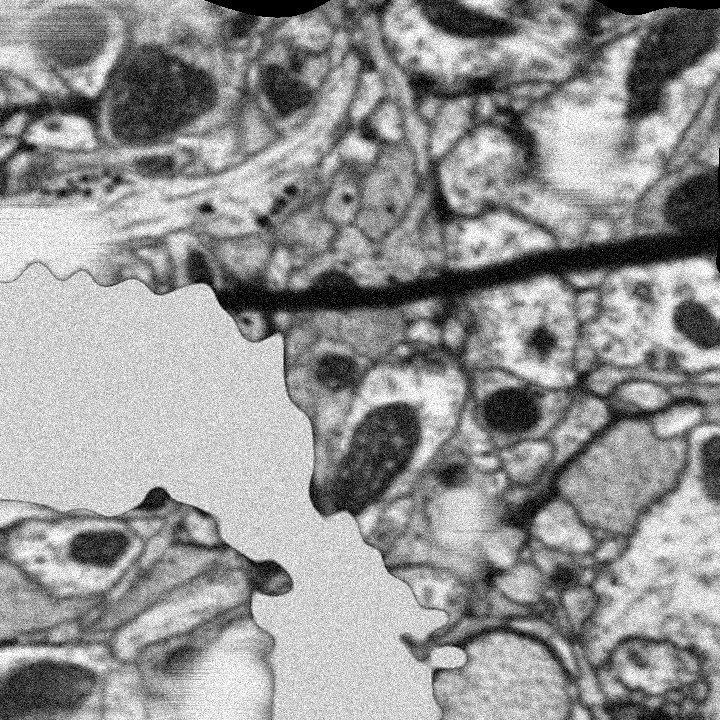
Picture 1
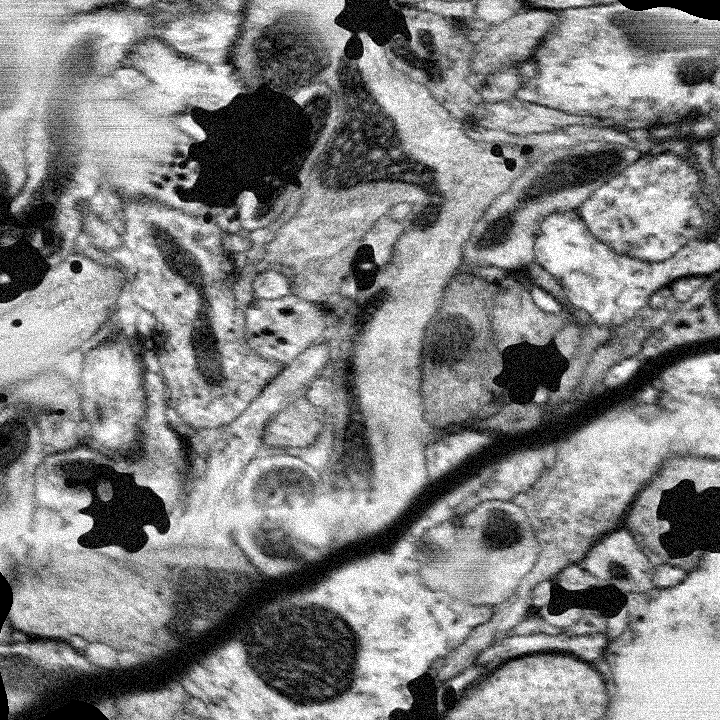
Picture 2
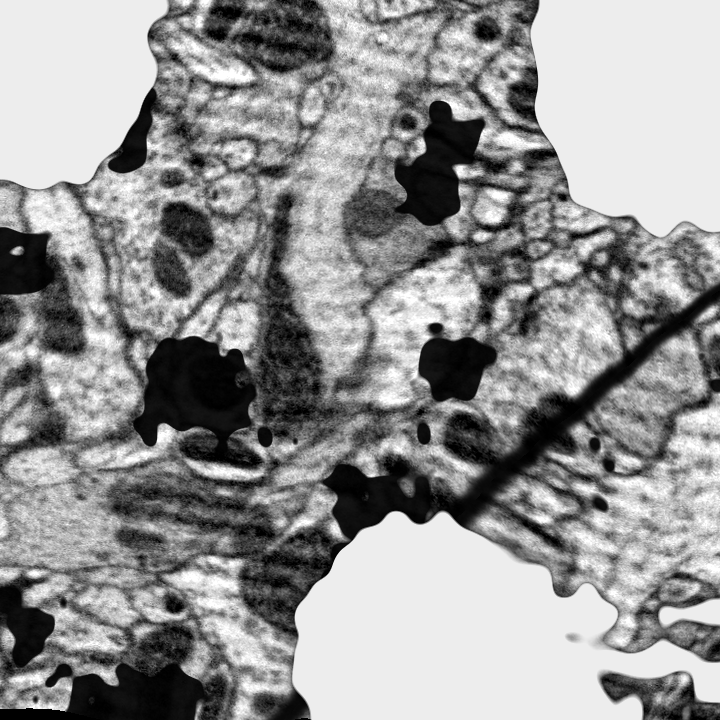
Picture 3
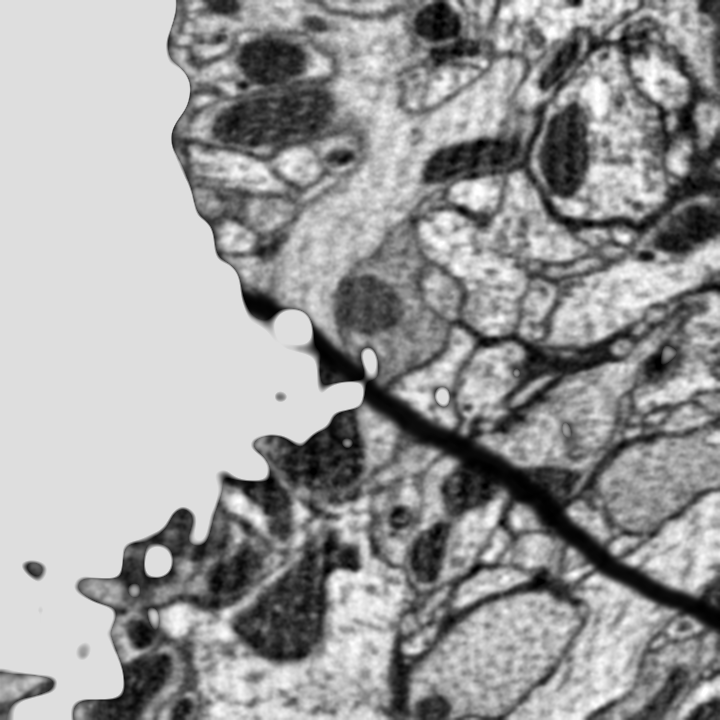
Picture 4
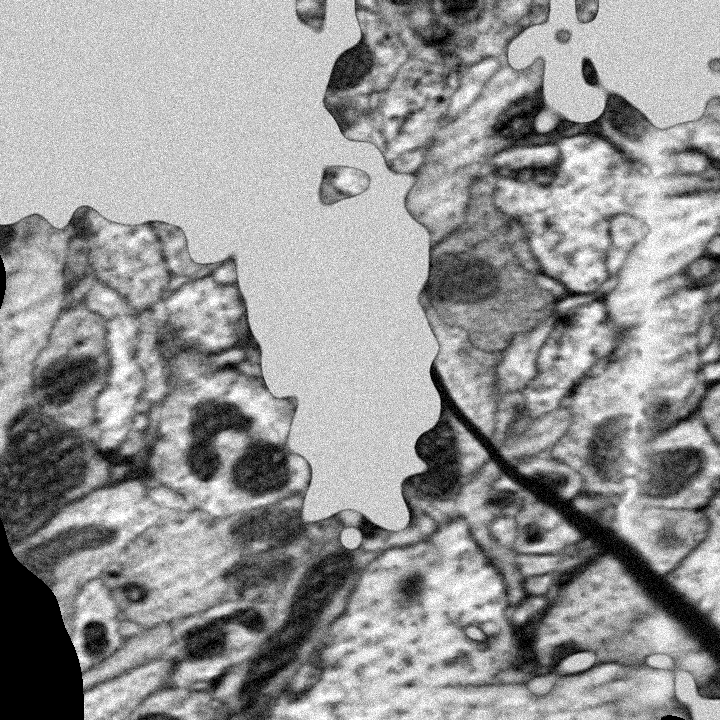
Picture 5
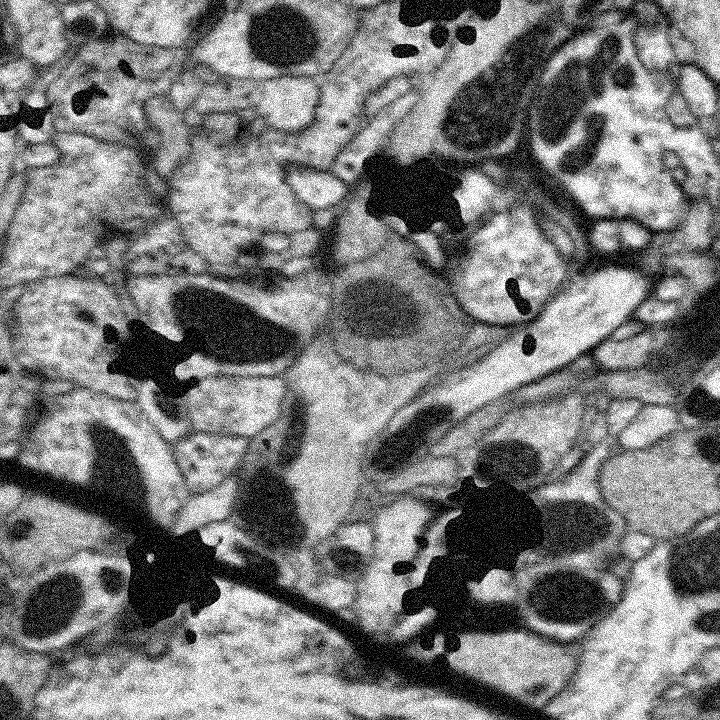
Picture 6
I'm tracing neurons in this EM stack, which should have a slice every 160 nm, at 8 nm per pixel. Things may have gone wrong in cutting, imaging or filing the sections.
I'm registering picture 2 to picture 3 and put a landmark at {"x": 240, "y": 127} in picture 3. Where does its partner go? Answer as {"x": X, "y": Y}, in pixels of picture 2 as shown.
{"x": 283, "y": 261}

